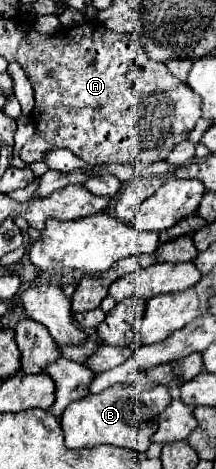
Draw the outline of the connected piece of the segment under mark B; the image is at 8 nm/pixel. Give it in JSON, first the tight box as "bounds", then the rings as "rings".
{"bounds":[60,385,172,453],"rings":[[[114,385],[98,395],[86,395],[82,401],[72,401],[62,413],[60,425],[66,435],[68,449],[84,449],[94,445],[120,445],[144,453],[150,447],[150,437],[158,427],[158,417],[170,403],[172,395],[166,387],[138,389],[136,385]]]}

